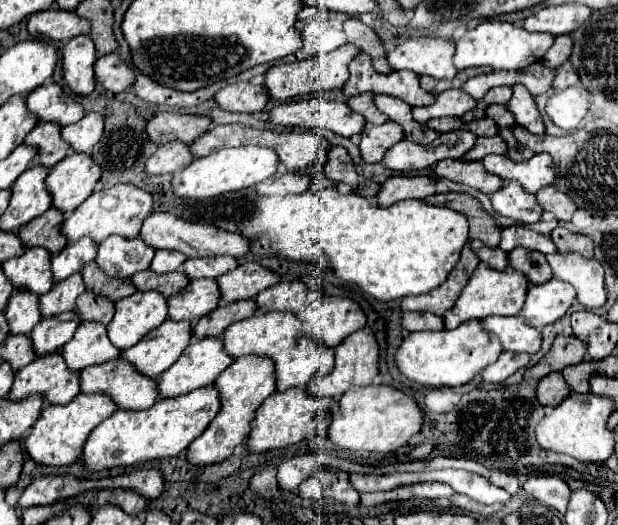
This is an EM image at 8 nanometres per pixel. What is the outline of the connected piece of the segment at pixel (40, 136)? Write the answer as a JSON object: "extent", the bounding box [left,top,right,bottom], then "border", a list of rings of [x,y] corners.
{"extent":[24,121,70,167],"border":[[[44,121],[44,123],[36,125],[26,135],[24,143],[38,147],[36,163],[40,163],[44,167],[54,167],[58,161],[62,161],[68,155],[70,145],[62,139],[60,129],[62,129],[60,123],[48,123],[48,121]]]}

